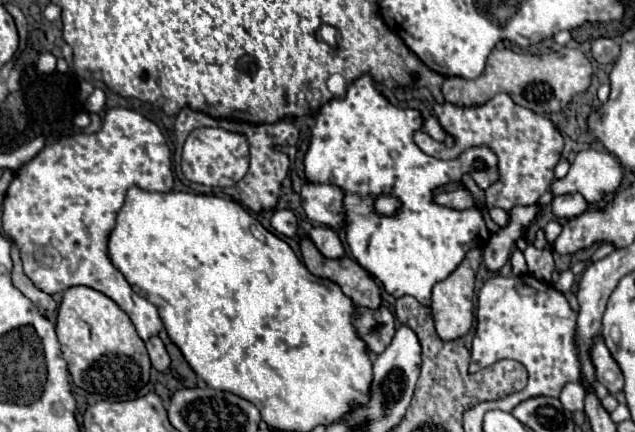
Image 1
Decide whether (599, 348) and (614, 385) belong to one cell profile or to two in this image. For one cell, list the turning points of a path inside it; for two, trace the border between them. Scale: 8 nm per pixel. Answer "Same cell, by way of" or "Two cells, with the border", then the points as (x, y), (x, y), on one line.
Same cell, by way of (619, 381)

